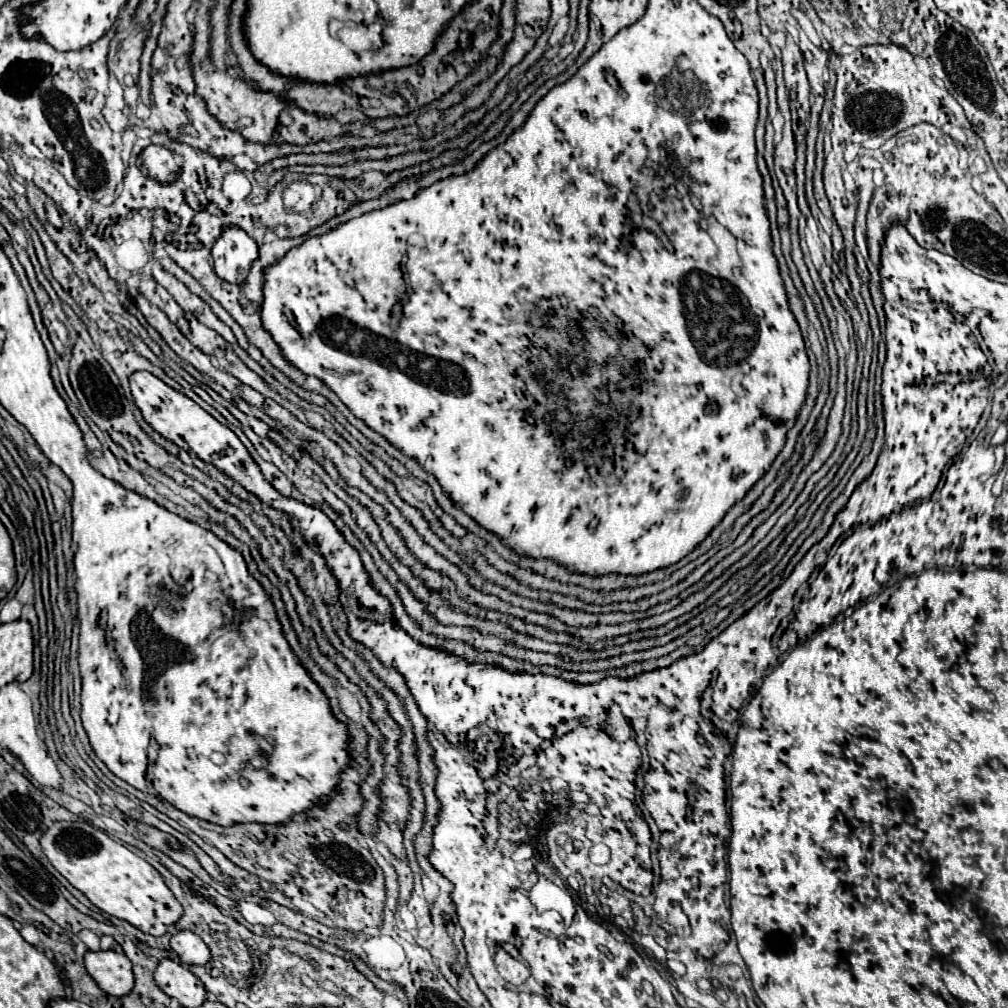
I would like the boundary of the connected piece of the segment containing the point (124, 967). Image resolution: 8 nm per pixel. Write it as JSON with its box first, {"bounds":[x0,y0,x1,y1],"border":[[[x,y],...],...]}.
{"bounds":[84,951,134,997],"border":[[[86,951],[84,965],[102,991],[112,997],[126,997],[134,987],[132,963],[124,953]]]}

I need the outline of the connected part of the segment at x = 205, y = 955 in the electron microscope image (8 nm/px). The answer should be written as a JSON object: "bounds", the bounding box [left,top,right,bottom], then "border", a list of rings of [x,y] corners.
{"bounds":[170,931,210,965],"border":[[[176,931],[170,939],[170,947],[184,965],[206,965],[210,961],[210,949],[190,931]]]}

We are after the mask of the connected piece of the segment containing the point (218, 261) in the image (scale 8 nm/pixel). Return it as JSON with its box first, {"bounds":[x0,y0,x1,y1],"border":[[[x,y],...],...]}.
{"bounds":[212,229,258,285],"border":[[[224,229],[222,237],[218,237],[218,241],[212,247],[212,257],[214,257],[214,271],[220,279],[234,285],[242,285],[246,283],[252,263],[258,259],[258,245],[242,229]]]}

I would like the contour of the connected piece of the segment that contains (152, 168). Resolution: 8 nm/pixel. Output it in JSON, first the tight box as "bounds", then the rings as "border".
{"bounds":[142,145,178,183],"border":[[[154,145],[146,147],[142,151],[142,159],[144,159],[144,165],[148,167],[150,177],[162,183],[172,181],[178,173],[178,163],[174,161],[174,155],[164,147],[154,147]]]}

